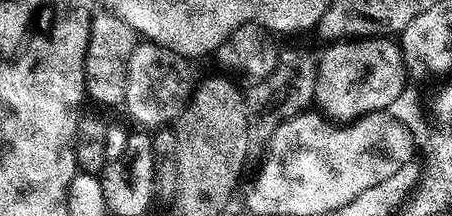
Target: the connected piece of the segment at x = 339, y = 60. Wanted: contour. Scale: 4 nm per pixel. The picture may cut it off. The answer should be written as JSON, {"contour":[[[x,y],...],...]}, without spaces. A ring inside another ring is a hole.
{"contour":[[[391,37],[335,41],[318,56],[314,102],[332,120],[350,121],[363,115],[383,113],[408,86],[409,76],[403,64],[398,42]]]}

